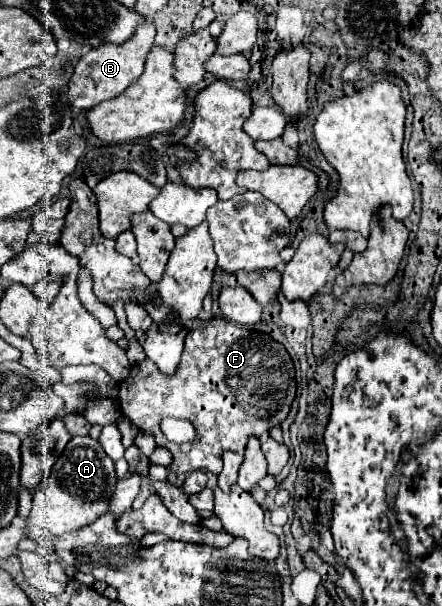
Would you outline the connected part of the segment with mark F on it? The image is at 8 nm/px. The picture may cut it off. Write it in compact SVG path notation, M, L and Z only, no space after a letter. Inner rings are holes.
M195 319L191 321L189 333L185 337L185 349L181 355L179 369L173 375L161 375L157 365L149 359L141 361L139 365L133 365L129 379L119 383L117 403L125 417L129 417L141 431L153 435L157 445L167 447L173 453L173 463L169 465L173 473L191 473L201 469L219 475L223 467L223 453L225 451L243 453L249 435L257 435L257 439L267 437L269 429L281 425L287 419L295 393L297 393L295 367L287 349L281 343L273 341L265 333L259 333L251 327L241 327L237 323L229 323L225 319L211 319L211 321ZM165 417L191 421L197 431L195 441L183 445L167 441L167 437L159 429L159 423Z

